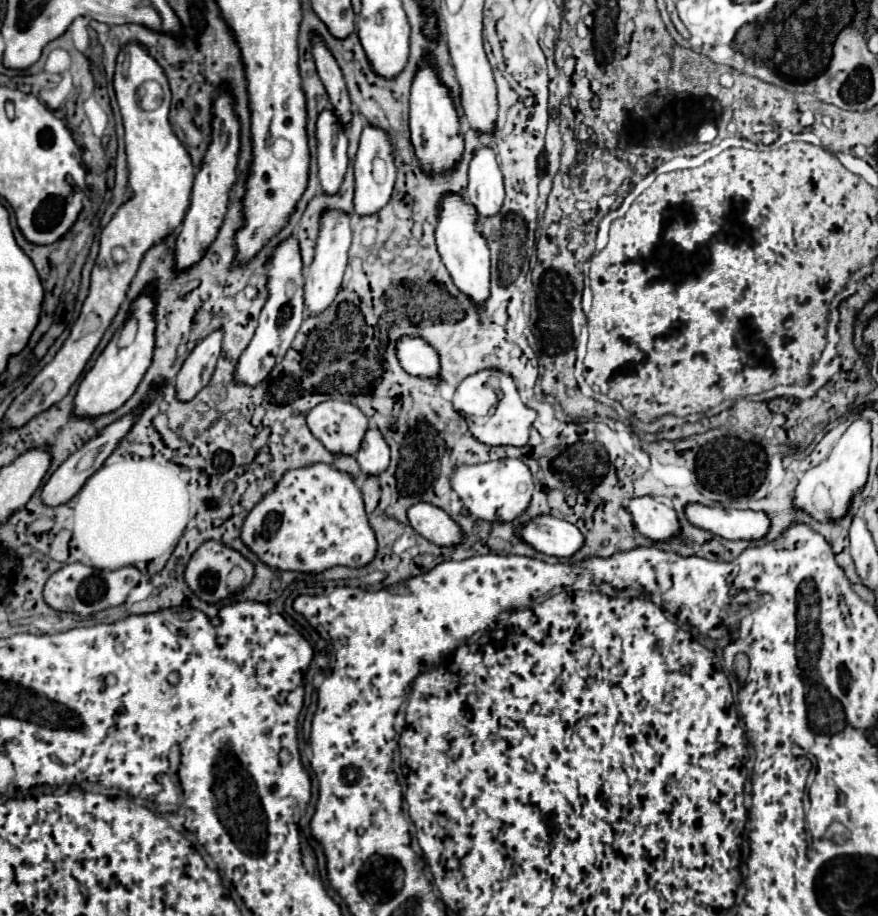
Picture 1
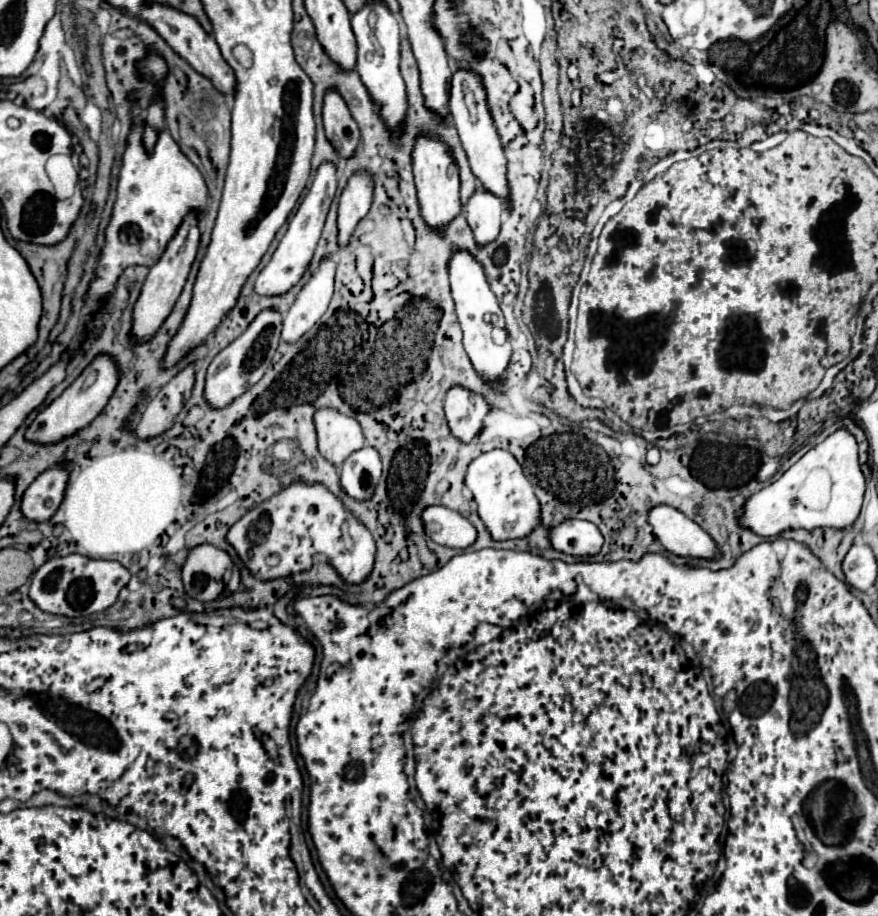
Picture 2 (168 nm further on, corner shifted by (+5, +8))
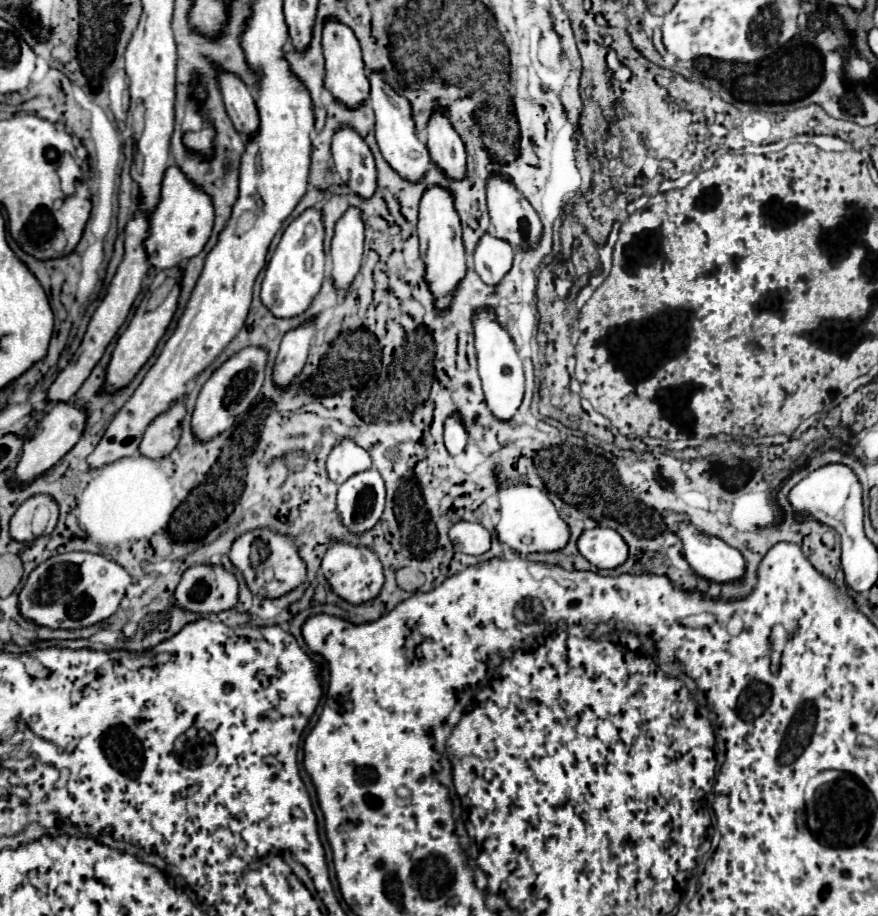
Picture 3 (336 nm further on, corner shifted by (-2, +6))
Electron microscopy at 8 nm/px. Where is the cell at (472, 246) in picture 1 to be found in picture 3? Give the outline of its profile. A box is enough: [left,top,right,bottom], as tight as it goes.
[472,306,524,420]

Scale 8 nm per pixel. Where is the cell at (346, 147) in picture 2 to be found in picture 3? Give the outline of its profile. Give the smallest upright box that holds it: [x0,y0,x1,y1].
[332,126,376,198]

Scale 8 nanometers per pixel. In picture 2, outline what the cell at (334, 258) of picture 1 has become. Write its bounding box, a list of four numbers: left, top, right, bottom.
[281,258,335,342]

